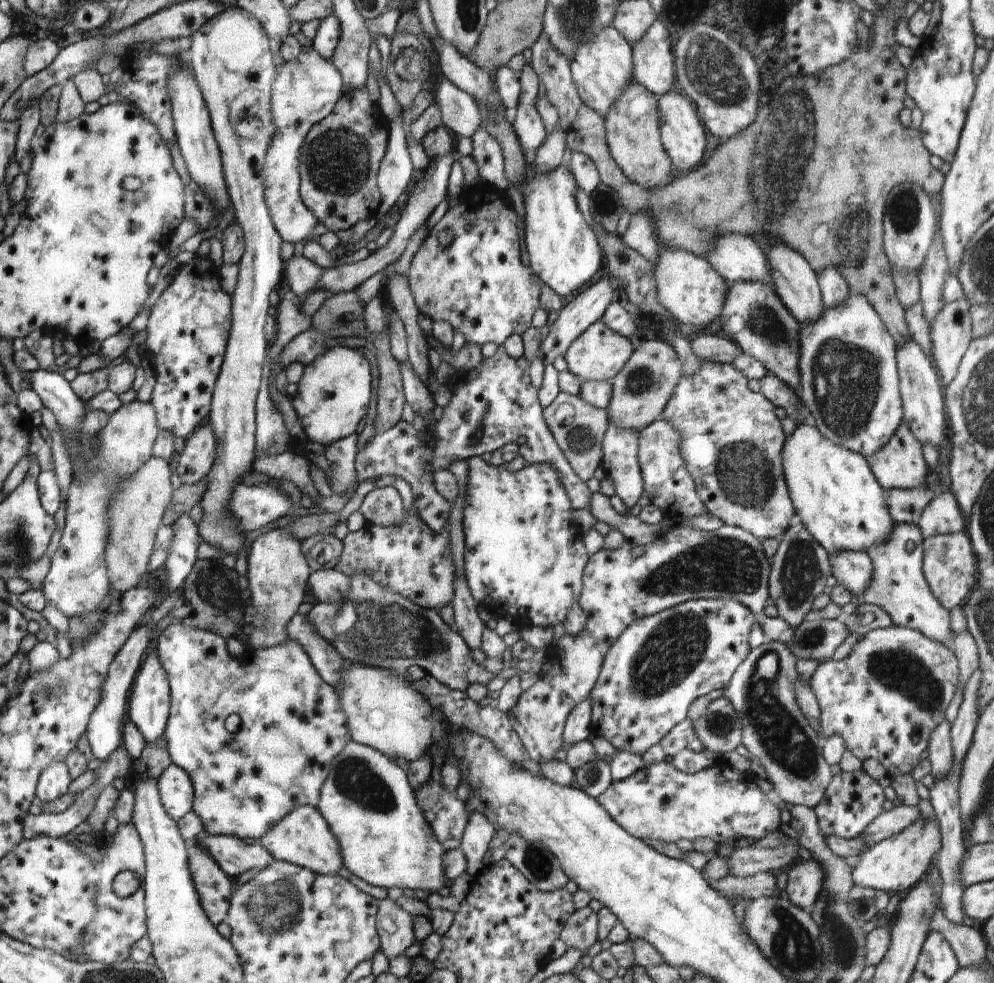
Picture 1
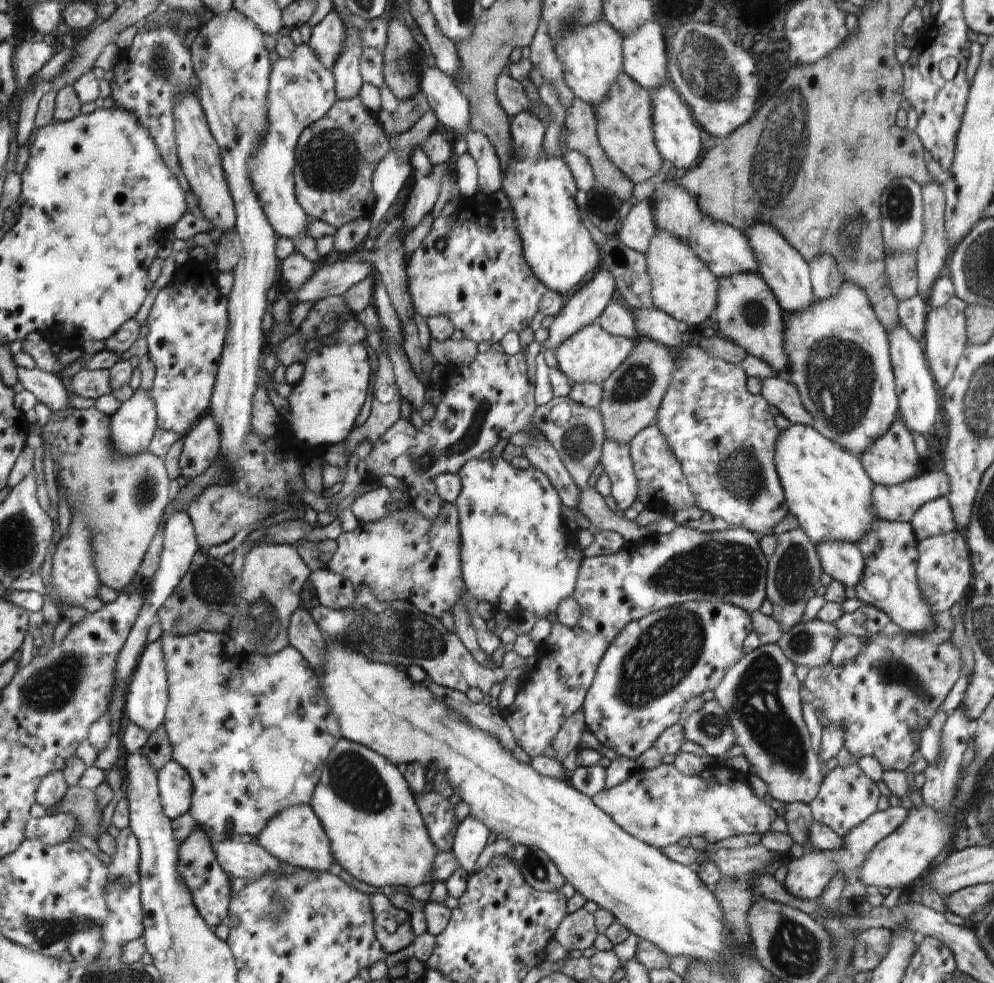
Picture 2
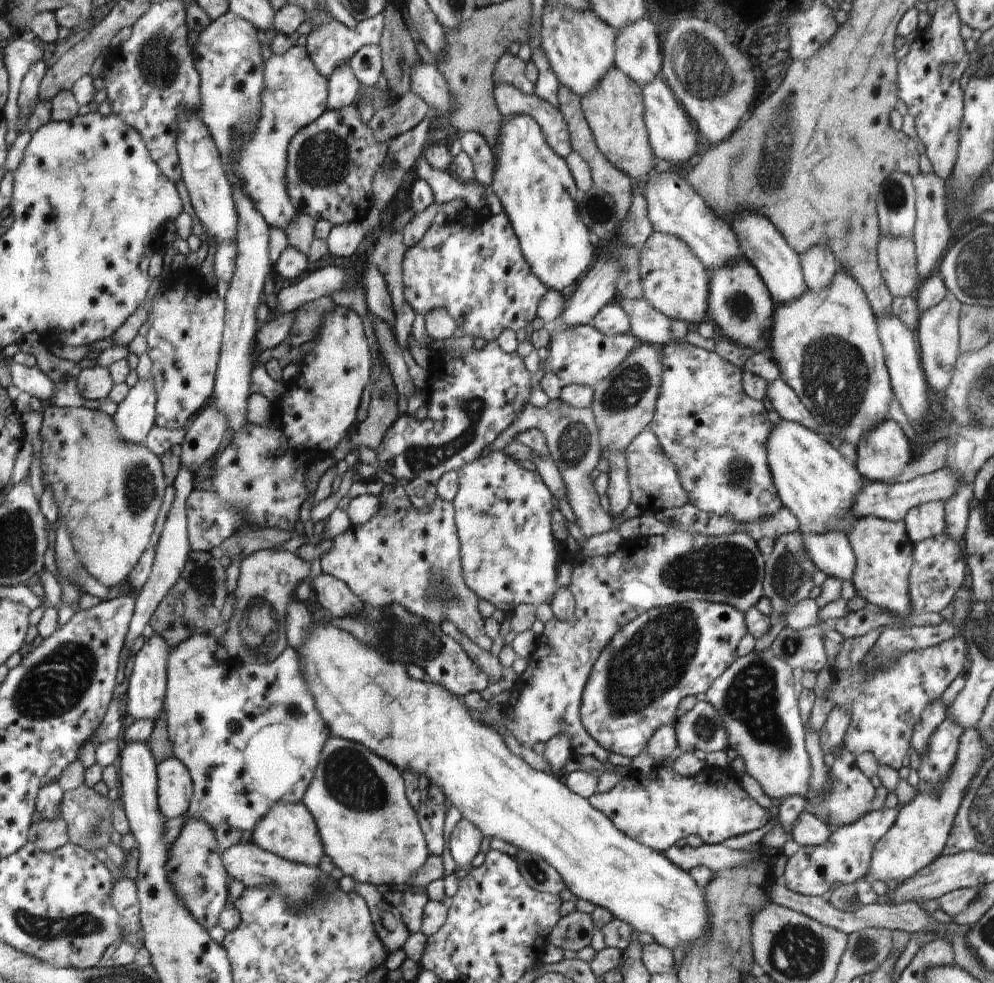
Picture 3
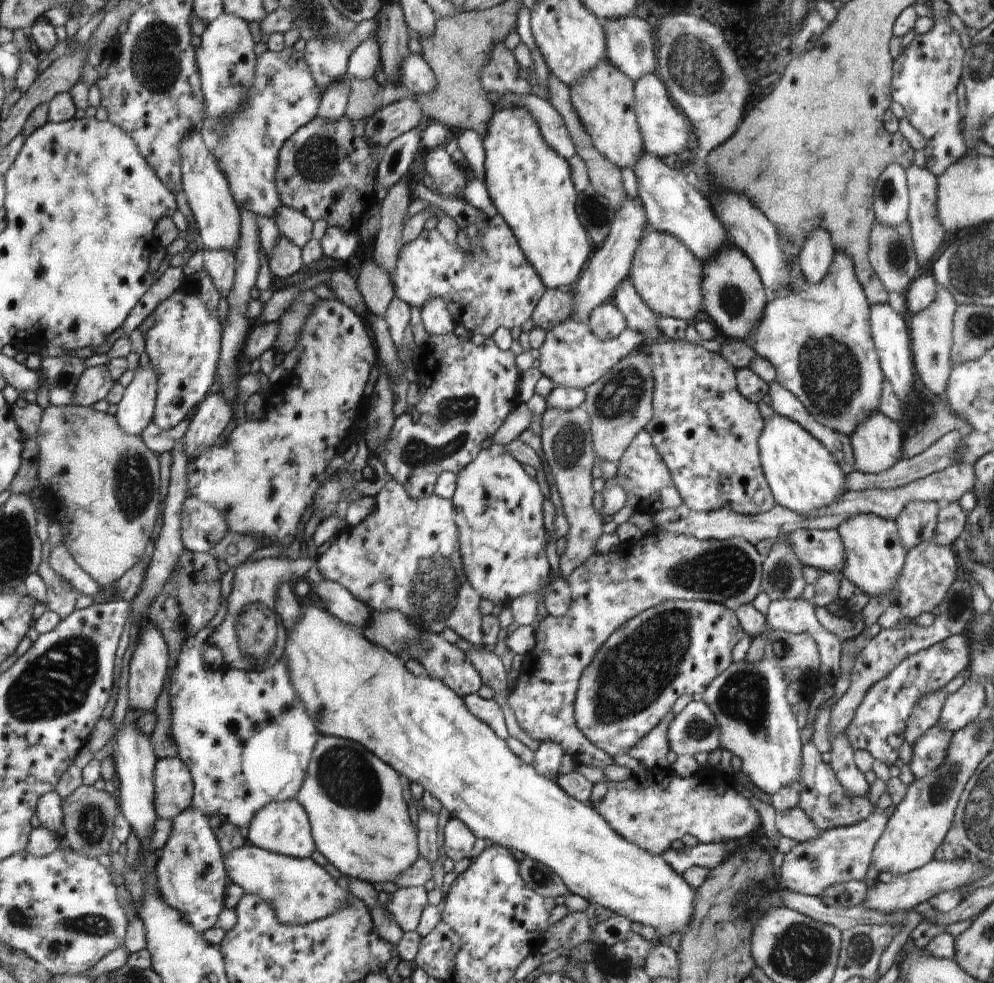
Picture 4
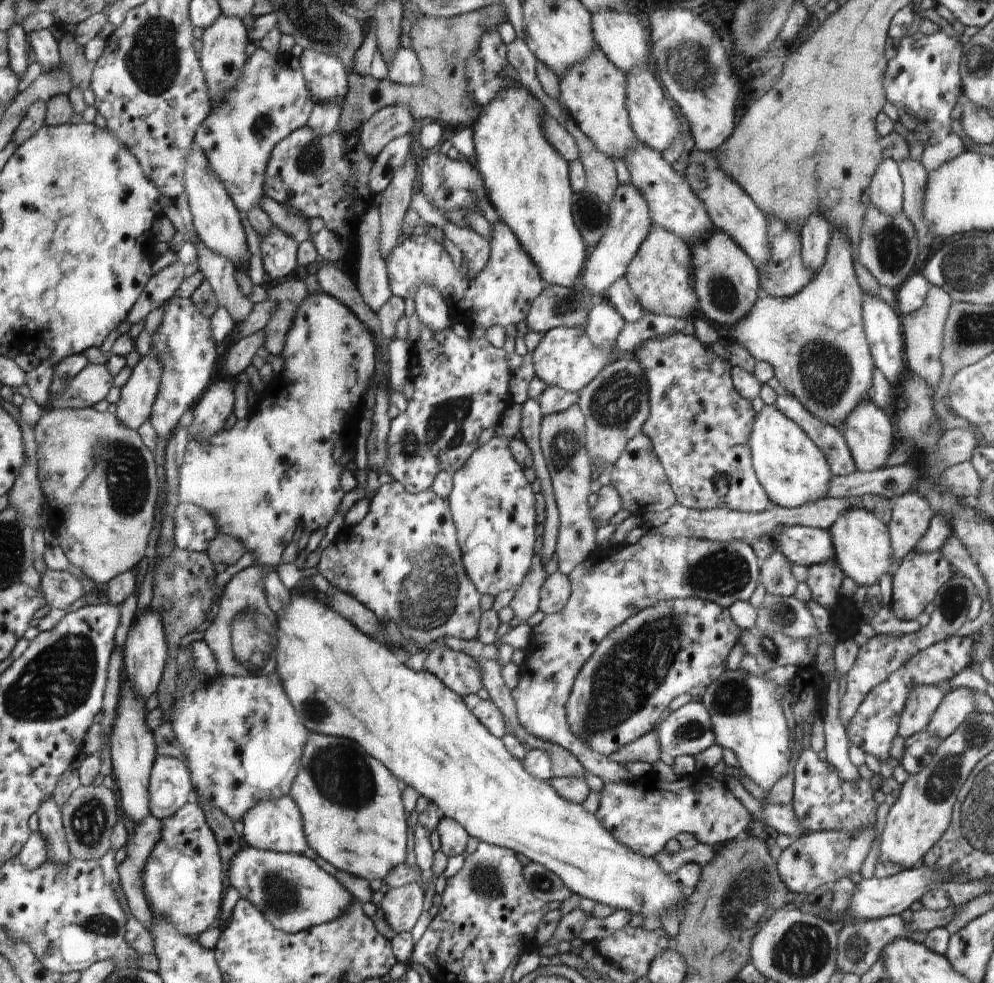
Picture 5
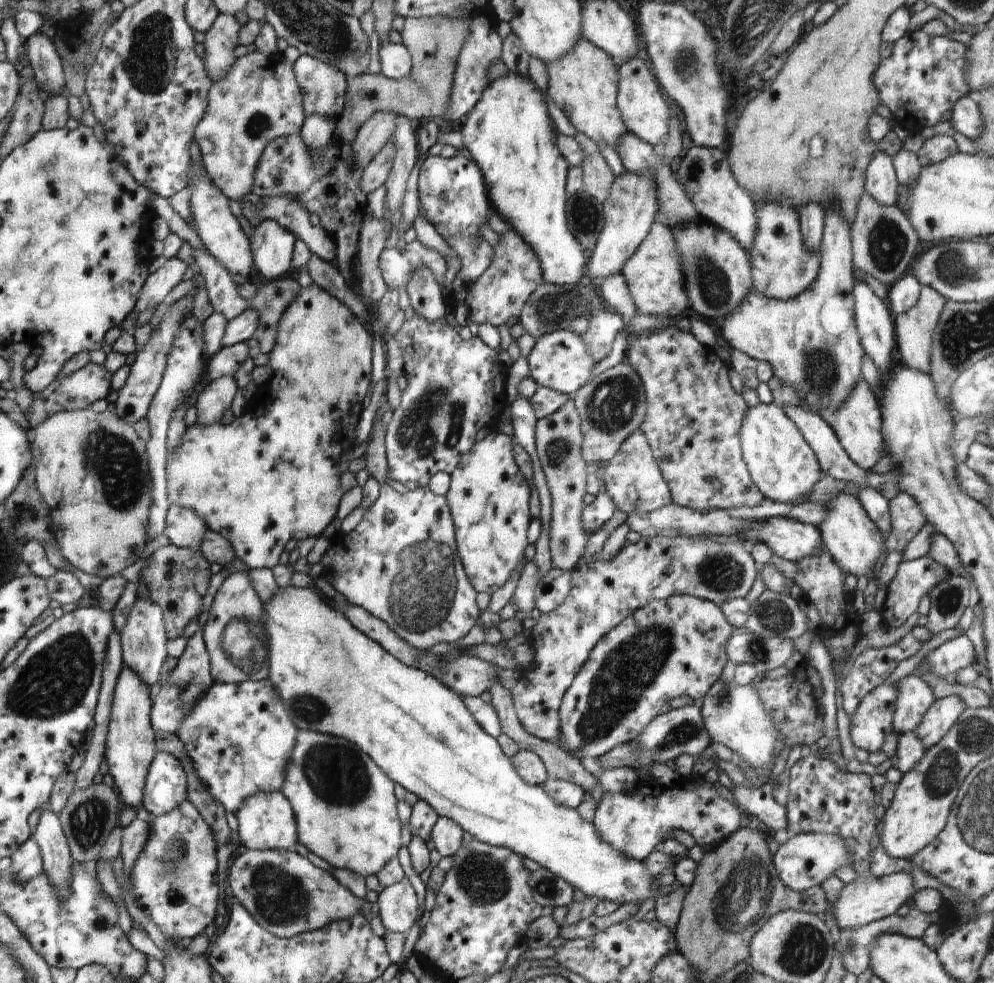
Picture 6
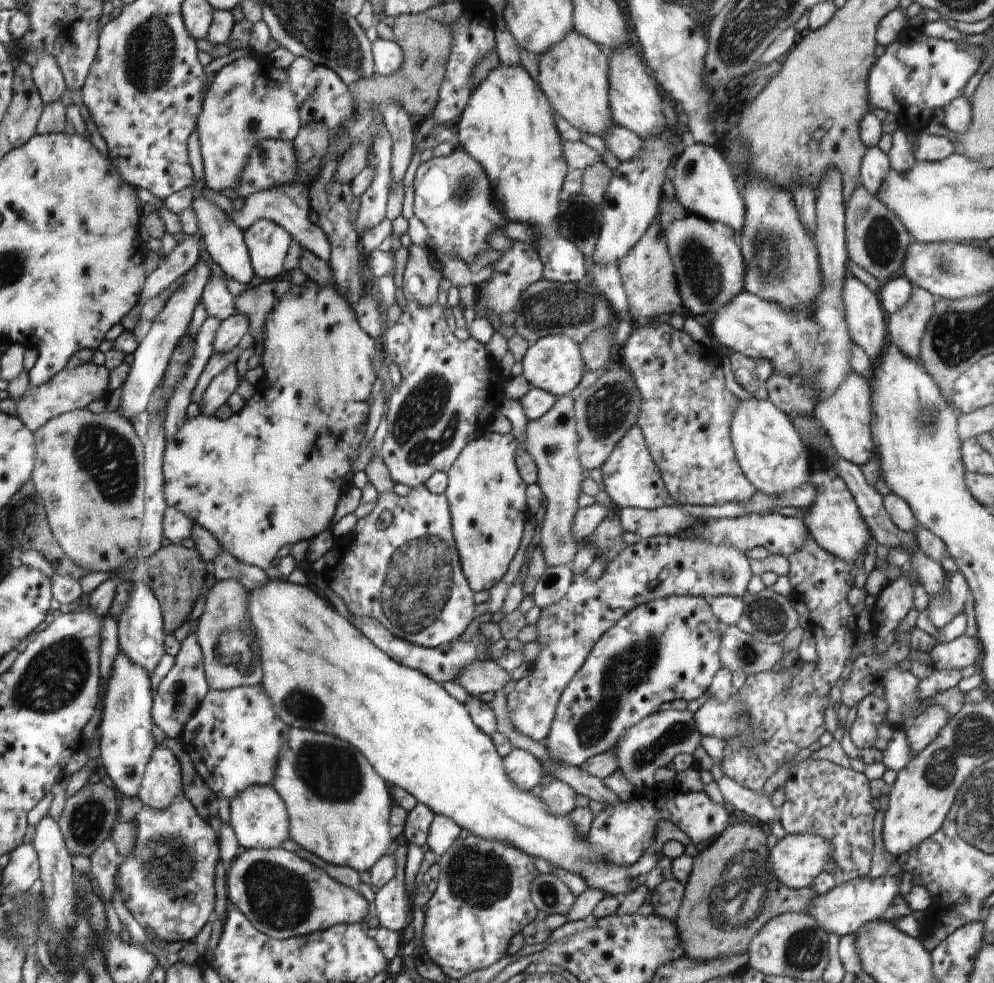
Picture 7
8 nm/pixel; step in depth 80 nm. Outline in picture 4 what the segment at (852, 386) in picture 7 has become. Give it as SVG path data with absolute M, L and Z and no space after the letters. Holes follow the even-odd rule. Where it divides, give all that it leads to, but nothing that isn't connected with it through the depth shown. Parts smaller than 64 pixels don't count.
M882 411L867 414L852 431L851 445L855 456L855 470L878 474L897 464L901 457L905 429Z

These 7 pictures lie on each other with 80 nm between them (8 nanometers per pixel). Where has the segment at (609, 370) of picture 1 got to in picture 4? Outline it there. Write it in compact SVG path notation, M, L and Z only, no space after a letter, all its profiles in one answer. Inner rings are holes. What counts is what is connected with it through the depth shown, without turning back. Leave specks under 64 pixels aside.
M568 319L554 325L546 333L544 342L539 346L540 358L537 361L537 369L554 385L584 391L621 358L630 354L634 349L644 348L648 344L646 338L643 332L627 326L616 338L603 341L592 334L588 325Z

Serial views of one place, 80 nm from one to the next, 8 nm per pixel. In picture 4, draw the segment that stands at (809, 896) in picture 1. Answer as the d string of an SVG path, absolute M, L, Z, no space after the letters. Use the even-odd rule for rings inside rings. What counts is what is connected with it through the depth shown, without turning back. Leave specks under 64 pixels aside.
M881 810L849 827L834 827L822 831L816 838L796 844L784 855L780 868L782 888L802 893L803 895L819 896L825 888L851 880L866 880L866 871L872 862L873 848L887 825L888 818Z

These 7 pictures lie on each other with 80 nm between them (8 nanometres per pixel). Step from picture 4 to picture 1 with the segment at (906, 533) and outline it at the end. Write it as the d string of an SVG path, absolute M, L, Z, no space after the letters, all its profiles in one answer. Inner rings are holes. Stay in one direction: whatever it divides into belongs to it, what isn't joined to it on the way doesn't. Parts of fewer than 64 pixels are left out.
M948 490L938 494L923 508L916 526L925 539L932 535L966 532L966 518L962 516L954 495Z

